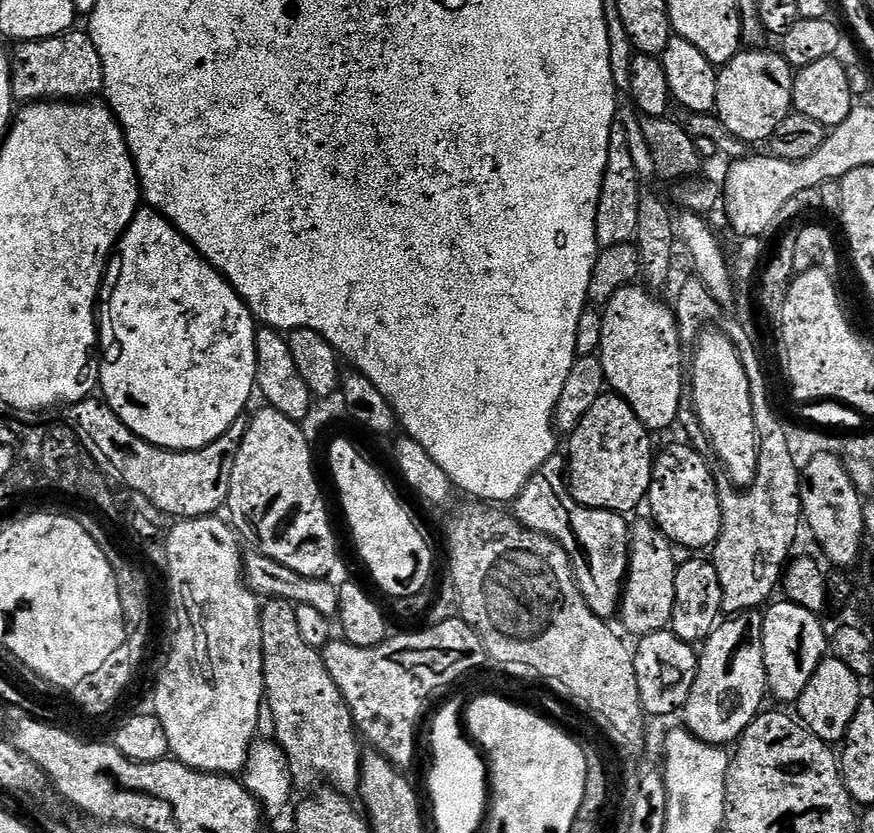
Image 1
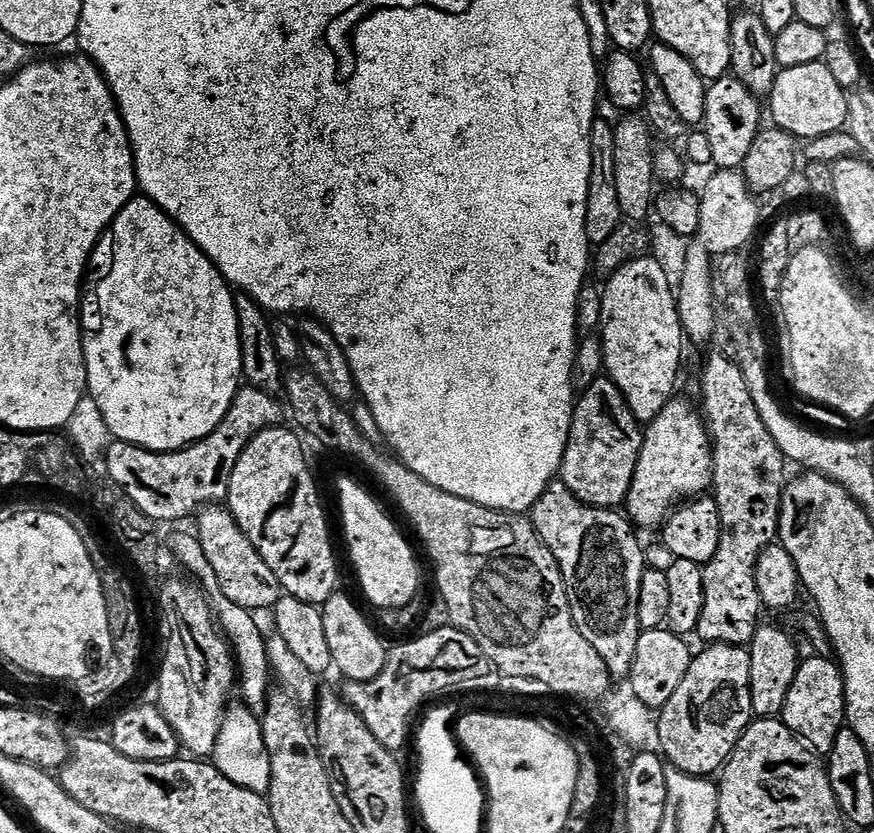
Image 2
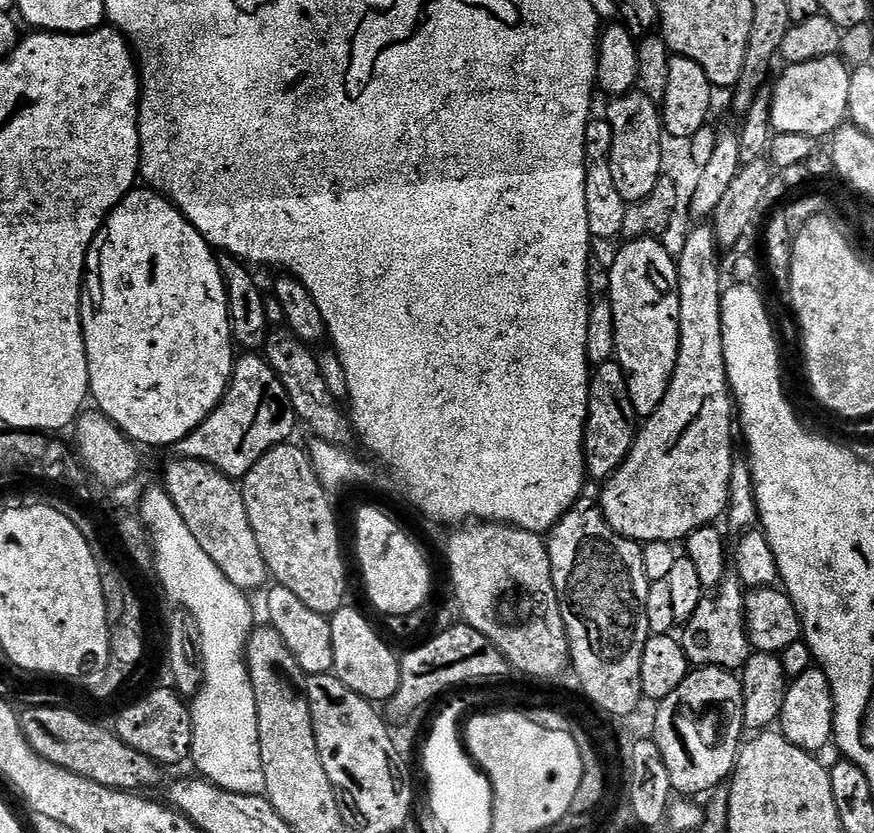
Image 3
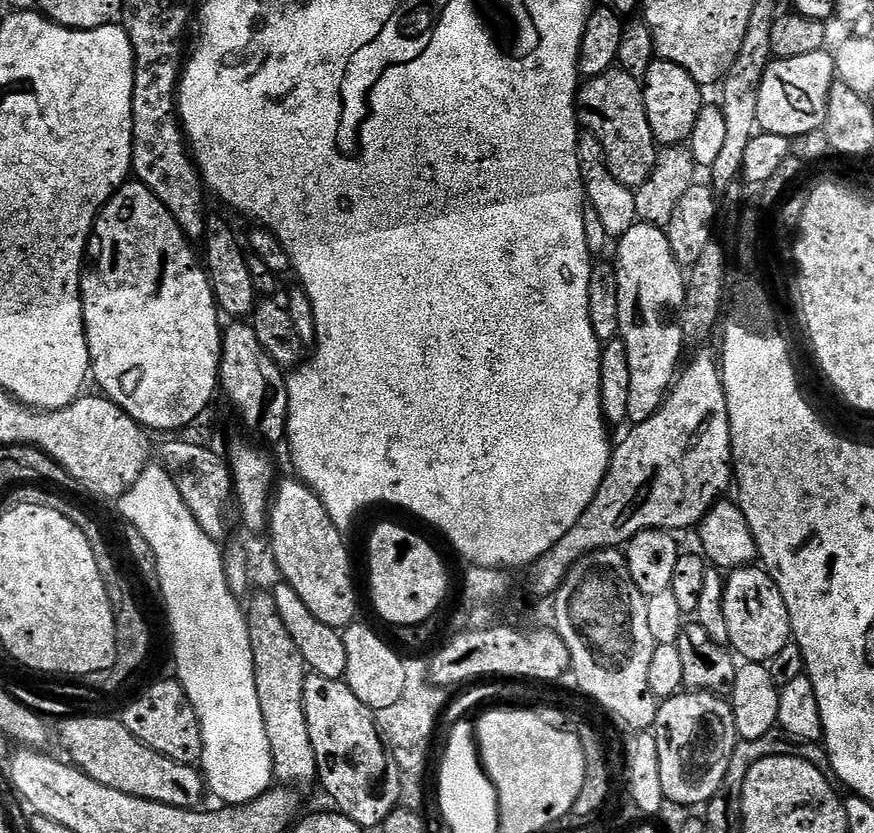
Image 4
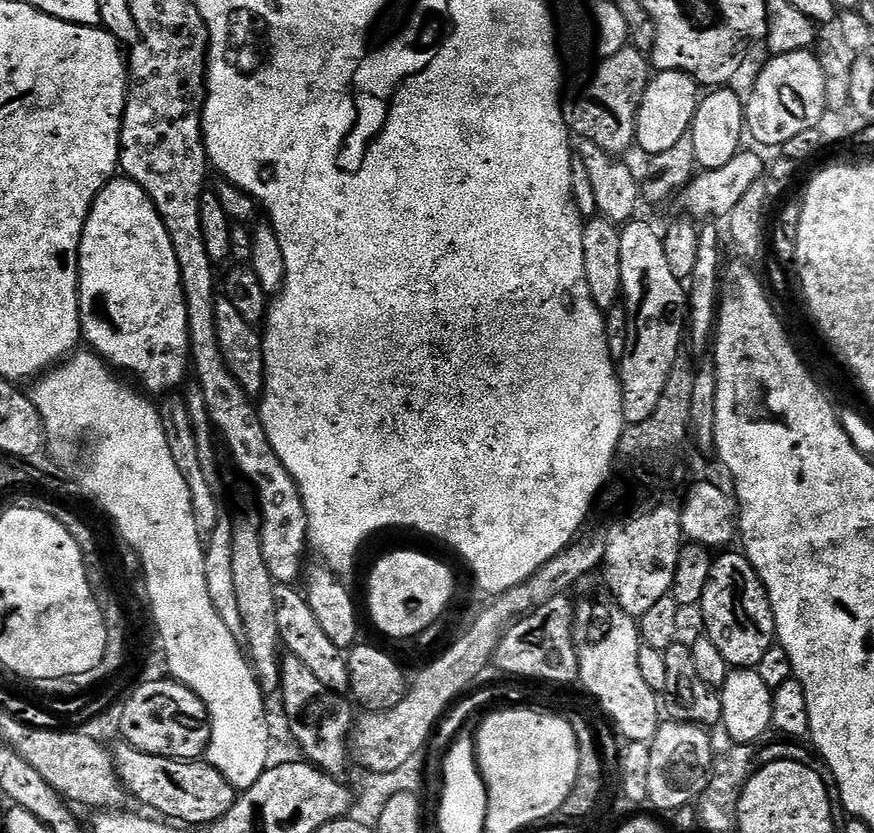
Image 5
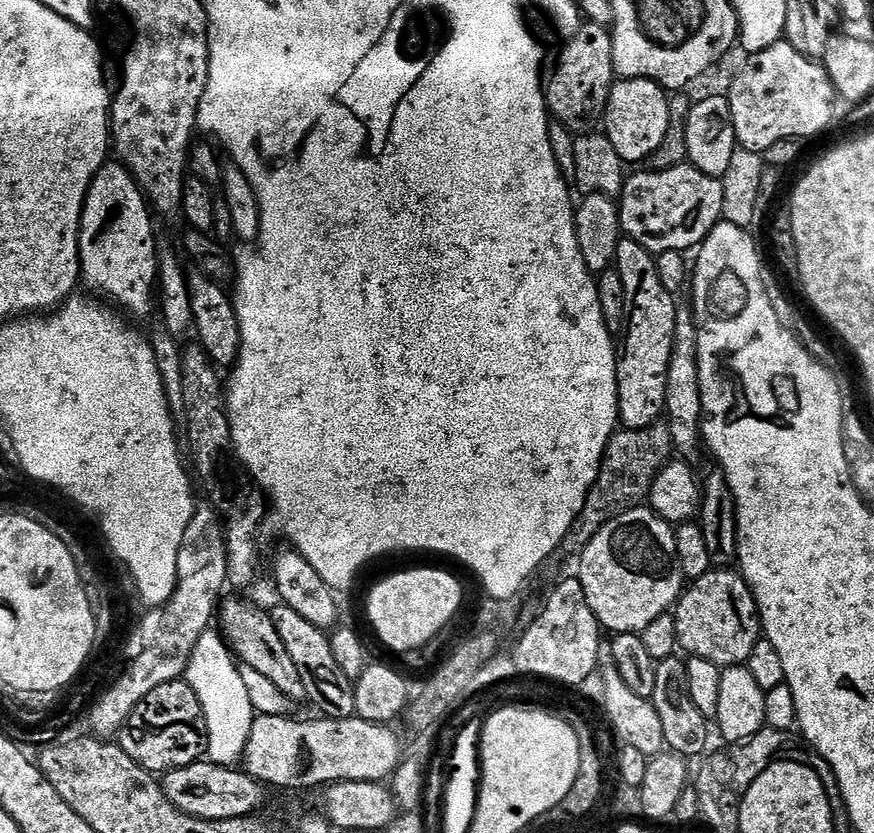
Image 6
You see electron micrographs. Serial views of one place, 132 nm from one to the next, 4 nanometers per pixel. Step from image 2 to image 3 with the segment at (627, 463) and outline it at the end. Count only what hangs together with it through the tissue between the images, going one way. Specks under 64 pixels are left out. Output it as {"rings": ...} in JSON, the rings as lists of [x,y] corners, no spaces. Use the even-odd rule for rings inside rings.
{"rings":[[[611,360],[595,367],[588,386],[587,426],[584,428],[585,471],[592,479],[608,479],[629,454],[638,431],[638,417],[630,402],[628,380],[619,363]]]}

